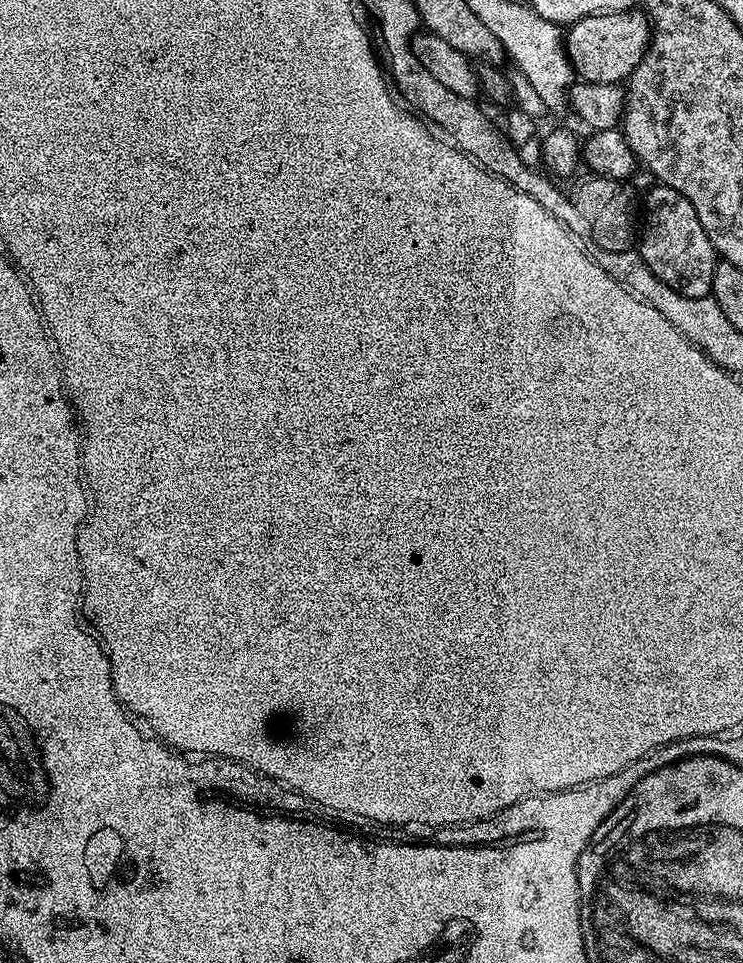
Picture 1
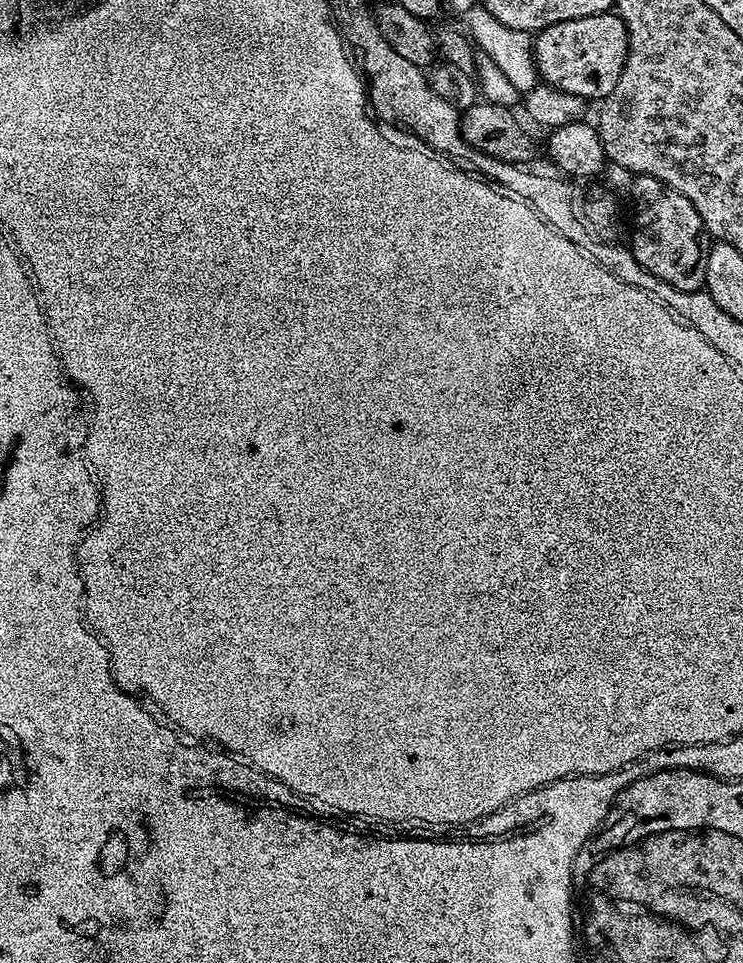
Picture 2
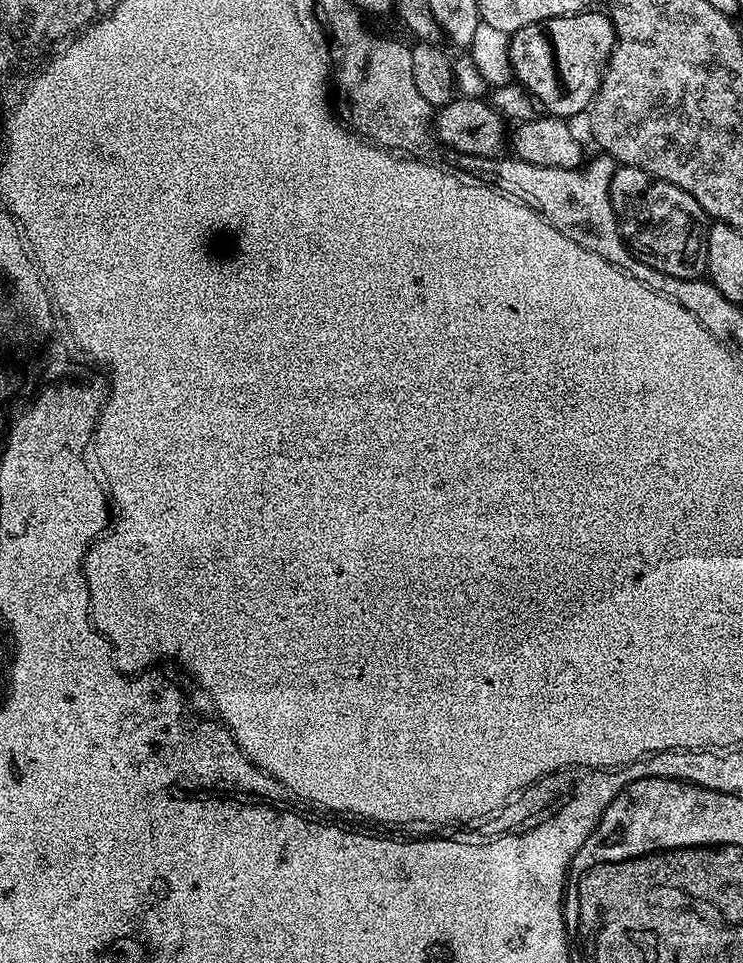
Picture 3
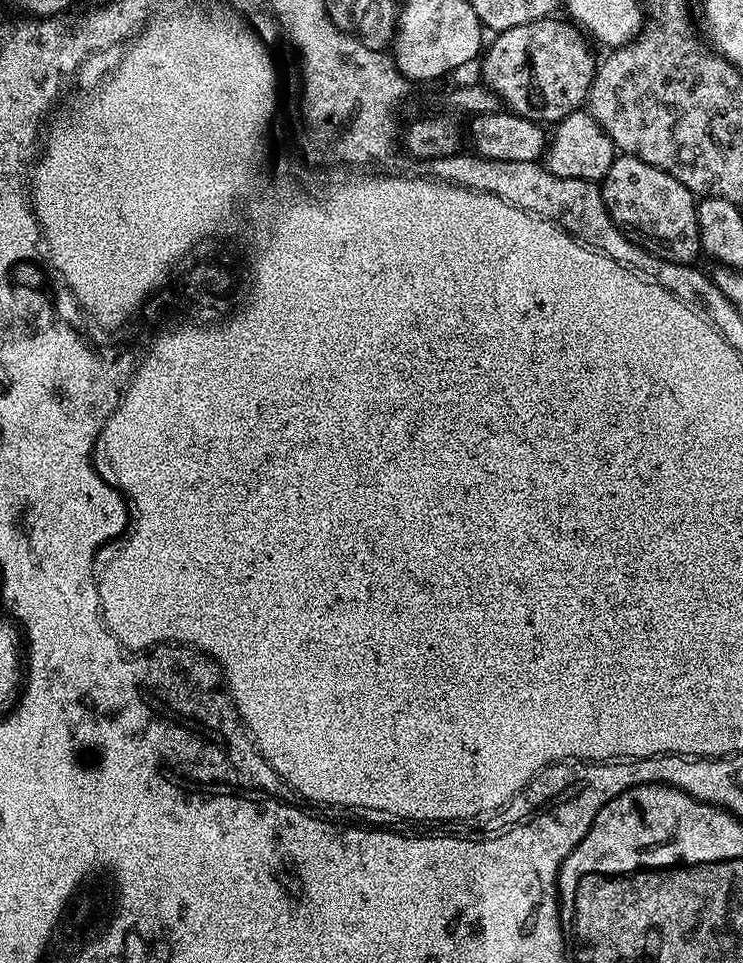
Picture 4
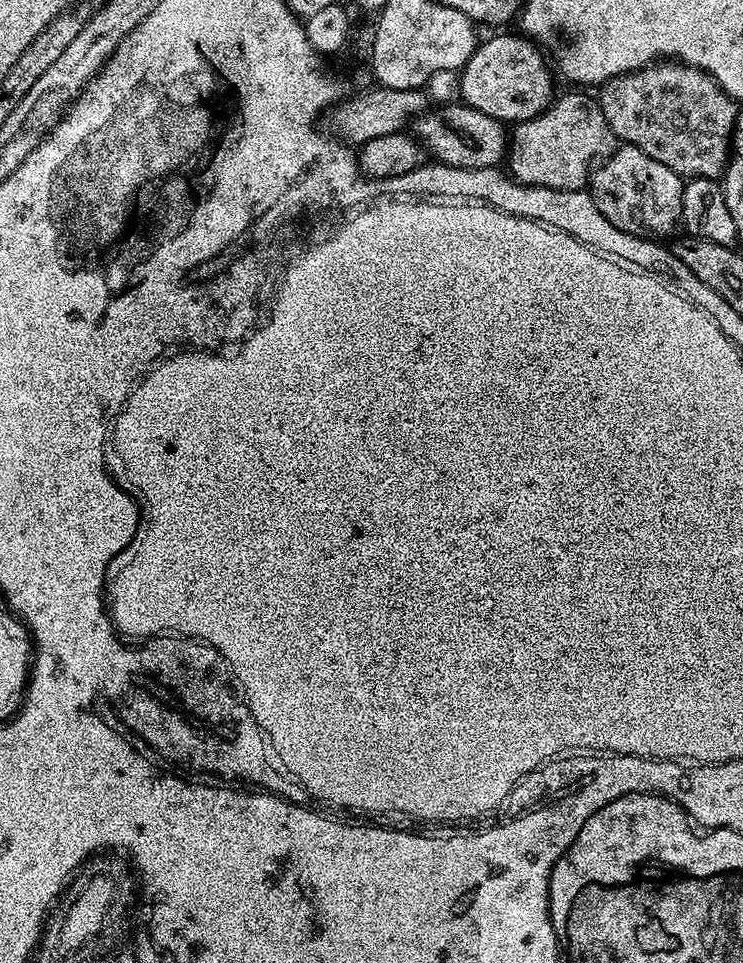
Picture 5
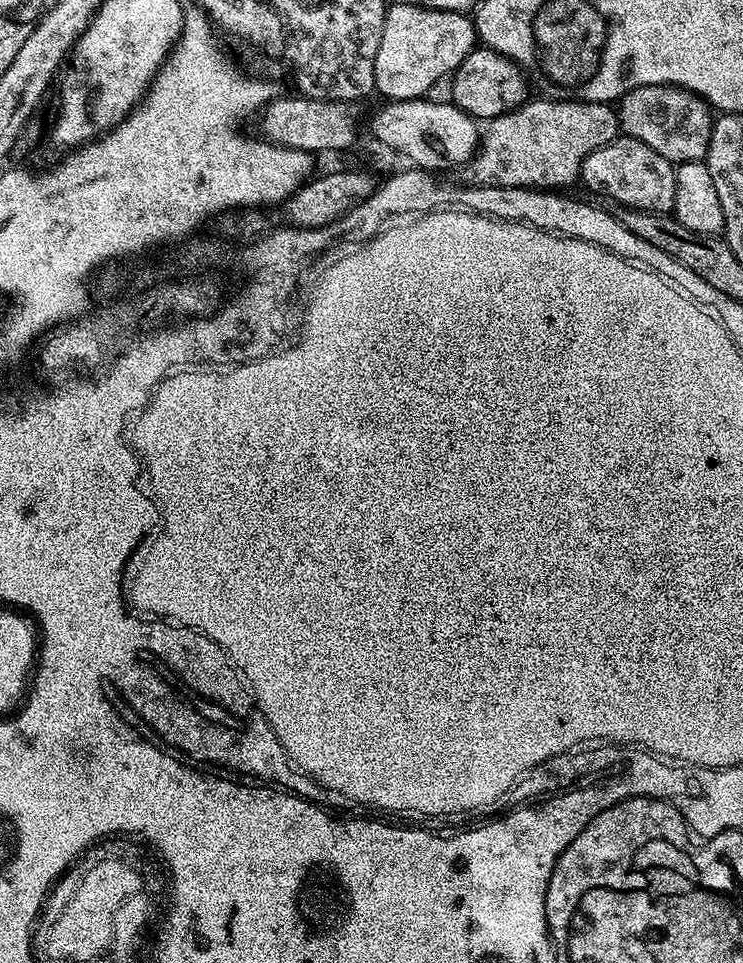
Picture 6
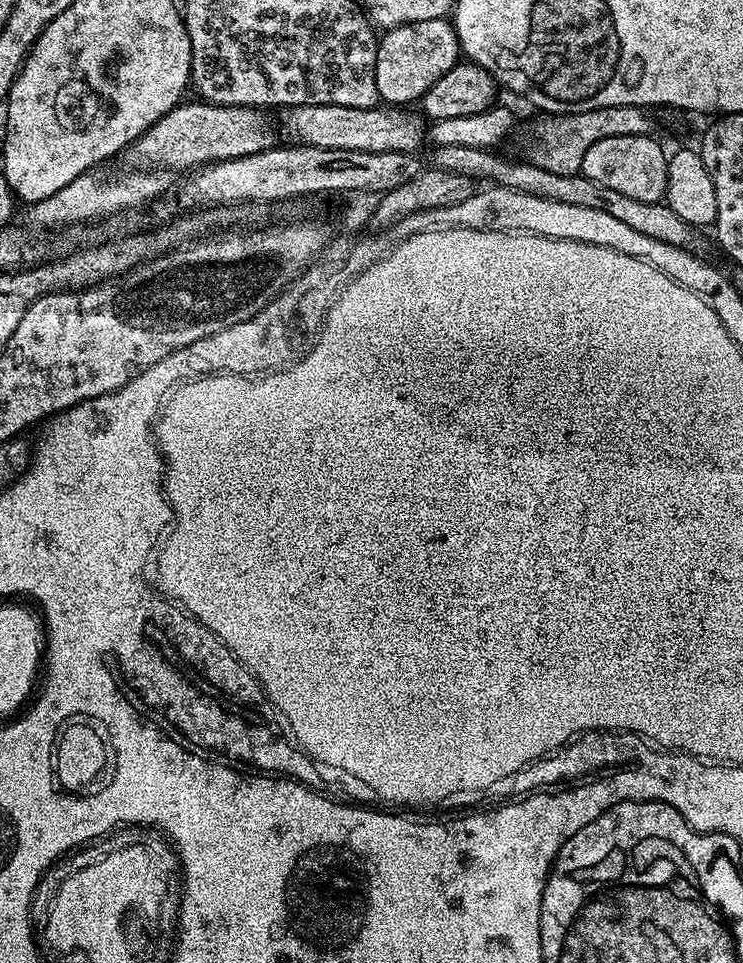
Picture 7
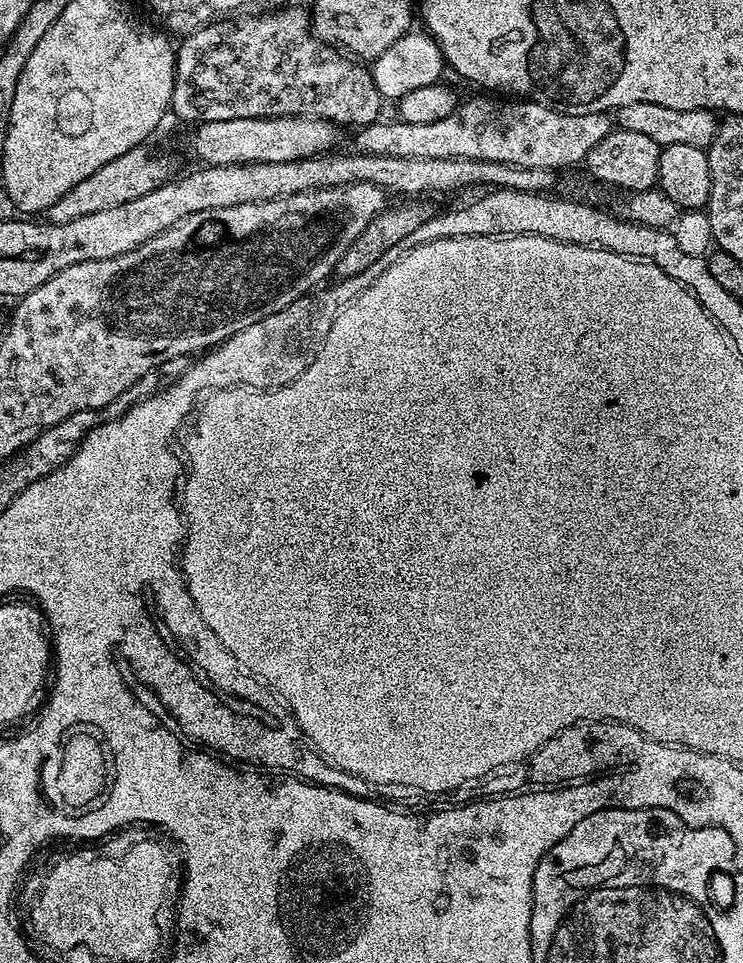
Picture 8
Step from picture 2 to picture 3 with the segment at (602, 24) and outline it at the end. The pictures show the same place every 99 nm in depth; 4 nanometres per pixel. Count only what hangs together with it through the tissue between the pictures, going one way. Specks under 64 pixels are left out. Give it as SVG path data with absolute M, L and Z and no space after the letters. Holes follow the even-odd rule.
M585 10L572 16L559 16L511 33L508 57L515 83L531 94L547 115L573 118L587 113L616 45L616 27L603 11Z

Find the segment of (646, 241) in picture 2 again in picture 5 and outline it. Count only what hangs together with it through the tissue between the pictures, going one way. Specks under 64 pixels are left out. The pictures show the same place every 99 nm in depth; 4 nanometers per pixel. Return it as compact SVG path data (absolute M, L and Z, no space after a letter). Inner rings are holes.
M624 144L617 147L615 154L592 173L590 195L594 206L598 206L598 211L605 216L606 222L618 226L618 230L631 236L641 236L644 240L664 242L667 241L667 236L677 235L675 232L679 230L684 220L682 210L684 185L685 181L677 172L670 170L670 166L662 166L662 162L654 162L650 154L642 154L642 150Z

